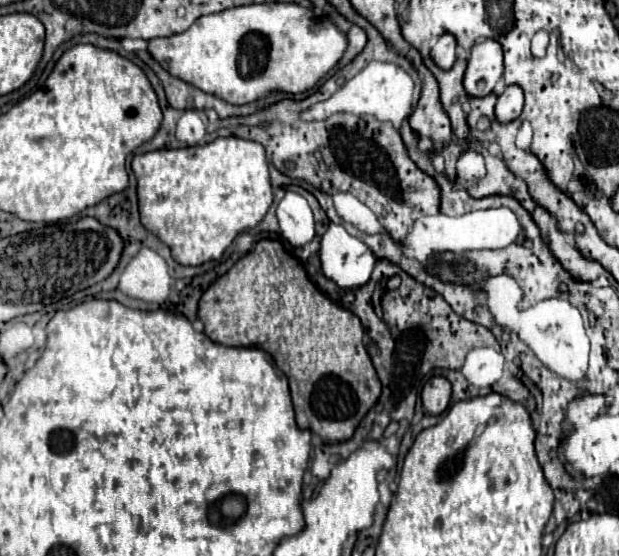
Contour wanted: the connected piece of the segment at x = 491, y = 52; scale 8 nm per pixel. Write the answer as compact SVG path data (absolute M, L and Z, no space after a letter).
M484 39L472 47L472 57L464 75L466 93L472 97L486 97L504 73L504 51L494 39Z

